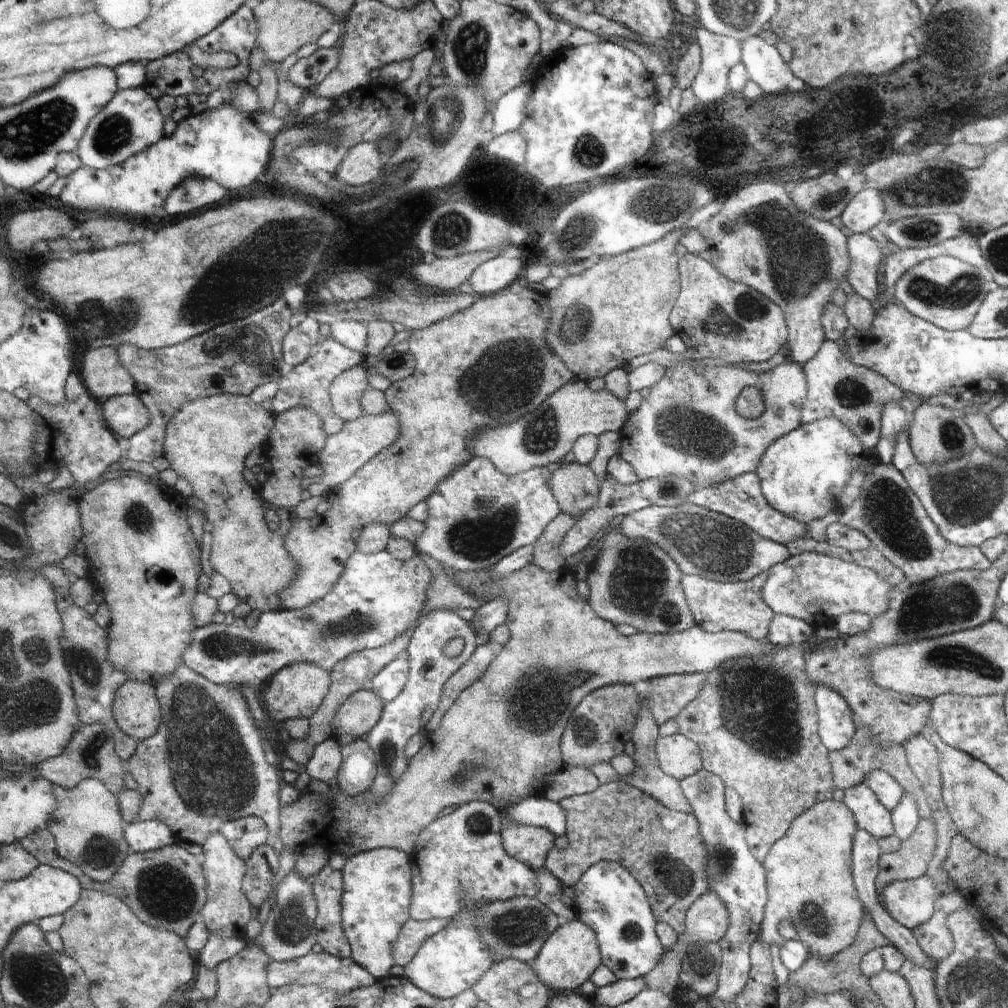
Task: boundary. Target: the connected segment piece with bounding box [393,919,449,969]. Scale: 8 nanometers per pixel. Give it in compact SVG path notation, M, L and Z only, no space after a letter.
M409 919L398 935L397 943L394 944L393 958L396 967L402 969L406 963L412 962L418 951L421 950L422 943L429 936L436 935L442 928L448 926L449 920L432 919L426 922Z

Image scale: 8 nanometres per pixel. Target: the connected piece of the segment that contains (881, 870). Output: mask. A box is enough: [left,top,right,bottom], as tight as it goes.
[875,818,937,896]

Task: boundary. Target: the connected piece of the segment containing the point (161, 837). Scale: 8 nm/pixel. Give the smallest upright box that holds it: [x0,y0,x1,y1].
[126,819,181,852]

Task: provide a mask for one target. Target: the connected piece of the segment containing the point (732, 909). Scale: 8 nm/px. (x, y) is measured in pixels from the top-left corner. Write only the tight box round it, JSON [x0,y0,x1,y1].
[680,768,769,1002]

